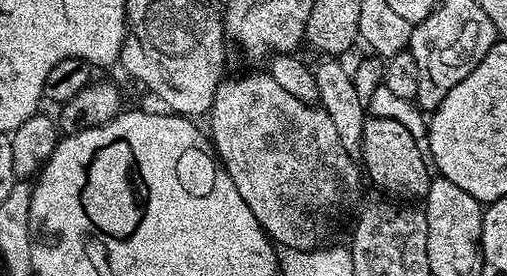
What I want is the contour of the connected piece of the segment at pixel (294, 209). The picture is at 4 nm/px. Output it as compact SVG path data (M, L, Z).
M262 71L250 72L247 76L238 76L235 80L223 79L222 85L216 90L216 98L210 107L209 120L208 139L214 145L217 159L232 178L236 190L240 190L240 198L244 198L244 202L248 202L248 210L252 210L252 214L256 214L256 222L260 222L260 226L266 231L266 235L274 241L275 245L282 248L295 248L301 252L308 252L312 248L323 247L329 241L326 239L329 238L334 223L341 218L342 211L357 198L358 172L360 176L359 161L350 156L348 150L344 150L340 137L336 134L336 125L332 123L332 118L328 118L328 114L320 106L305 104L300 102L300 98L292 98L292 94L288 94L288 90L281 88L269 74Z

